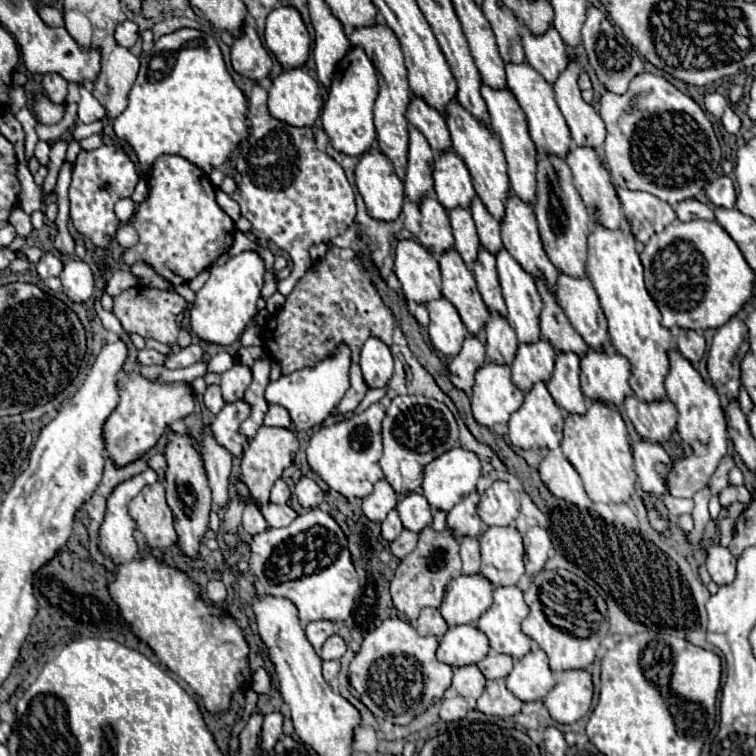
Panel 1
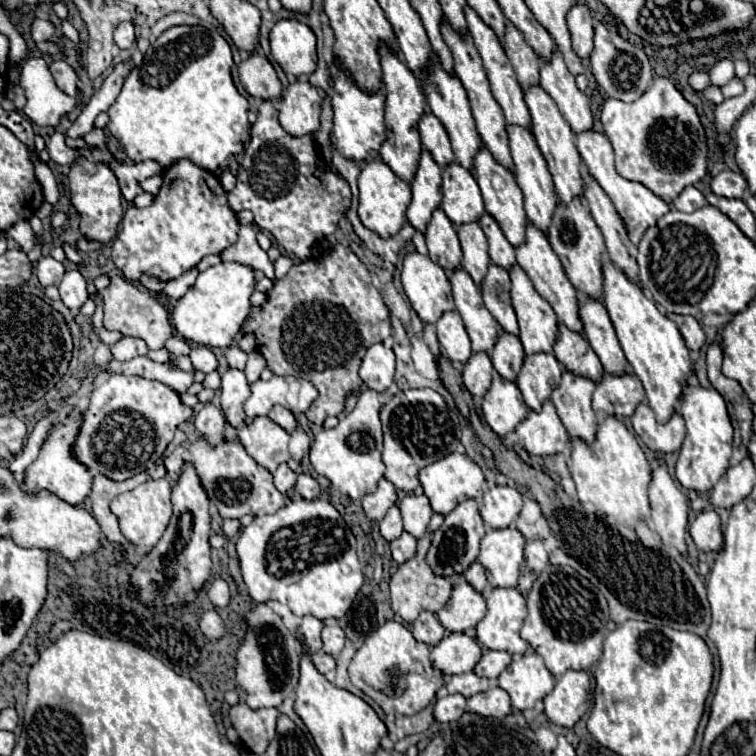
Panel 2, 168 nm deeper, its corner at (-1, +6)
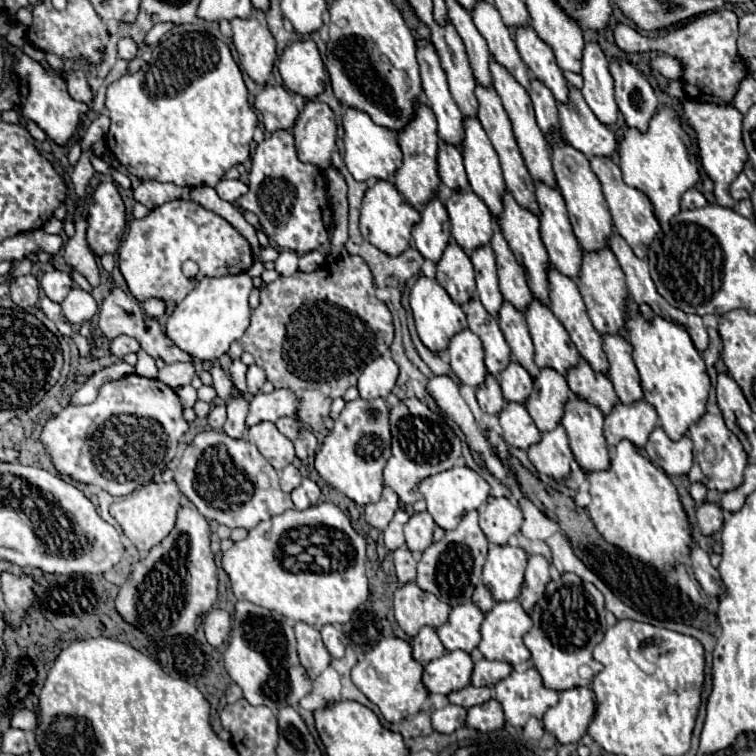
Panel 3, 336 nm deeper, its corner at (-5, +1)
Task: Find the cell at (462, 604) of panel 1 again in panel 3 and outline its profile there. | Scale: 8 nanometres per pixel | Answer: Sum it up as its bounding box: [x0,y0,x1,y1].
[437,603,483,653]

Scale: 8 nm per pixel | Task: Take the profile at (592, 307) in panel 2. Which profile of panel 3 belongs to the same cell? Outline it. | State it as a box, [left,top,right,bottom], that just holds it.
[603,335,643,405]

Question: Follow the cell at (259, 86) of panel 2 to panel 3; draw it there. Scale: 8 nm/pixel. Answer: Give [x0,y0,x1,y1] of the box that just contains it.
[255,85,297,133]

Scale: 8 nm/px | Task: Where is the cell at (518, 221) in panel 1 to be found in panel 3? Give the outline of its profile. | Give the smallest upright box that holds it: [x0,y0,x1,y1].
[549,269,609,375]

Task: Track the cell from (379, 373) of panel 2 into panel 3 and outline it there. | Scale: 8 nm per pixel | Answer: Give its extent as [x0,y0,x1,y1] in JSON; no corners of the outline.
[357,357,399,399]

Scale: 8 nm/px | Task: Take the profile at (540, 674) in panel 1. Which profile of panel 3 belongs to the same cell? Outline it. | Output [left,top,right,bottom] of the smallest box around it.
[495,667,557,727]

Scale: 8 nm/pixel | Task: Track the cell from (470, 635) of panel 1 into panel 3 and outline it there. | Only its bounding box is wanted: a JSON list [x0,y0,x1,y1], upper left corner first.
[423,651,473,695]

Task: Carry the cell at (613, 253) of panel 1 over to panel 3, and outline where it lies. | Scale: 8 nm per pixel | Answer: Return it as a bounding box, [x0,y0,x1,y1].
[627,305,711,441]

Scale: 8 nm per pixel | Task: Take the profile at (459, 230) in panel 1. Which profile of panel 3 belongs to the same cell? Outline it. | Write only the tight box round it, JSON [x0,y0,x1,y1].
[471,245,503,317]

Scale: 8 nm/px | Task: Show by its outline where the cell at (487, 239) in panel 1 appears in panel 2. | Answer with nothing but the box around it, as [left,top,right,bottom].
[479,212,515,268]

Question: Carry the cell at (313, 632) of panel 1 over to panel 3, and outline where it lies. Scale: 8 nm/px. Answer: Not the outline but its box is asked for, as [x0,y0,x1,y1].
[295,623,331,679]

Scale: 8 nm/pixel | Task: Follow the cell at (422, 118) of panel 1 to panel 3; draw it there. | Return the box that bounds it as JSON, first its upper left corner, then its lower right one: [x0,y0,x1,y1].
[437,141,469,191]

